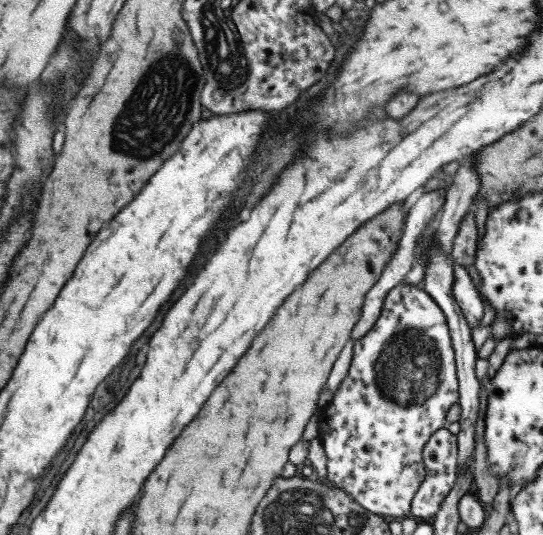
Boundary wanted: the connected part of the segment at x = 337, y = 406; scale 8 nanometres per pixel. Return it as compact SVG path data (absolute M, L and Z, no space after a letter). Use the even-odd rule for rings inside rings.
M402 283L395 285L386 293L386 297L383 297L380 315L374 323L374 327L362 339L358 339L354 343L352 351L354 351L354 357L352 357L349 370L338 385L337 390L332 394L331 401L324 407L324 411L322 411L324 415L320 415L320 419L318 419L317 439L321 443L324 457L327 459L325 482L345 491L358 505L361 505L370 513L387 519L402 517L402 515L406 517L409 515L410 500L418 489L418 484L425 476L425 469L421 460L421 451L424 444L432 433L446 426L444 421L446 412L451 405L458 401L455 359L444 314L438 305L432 301L432 298L424 293L419 286Z

